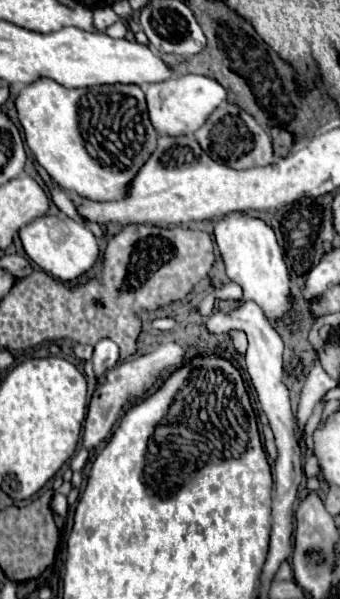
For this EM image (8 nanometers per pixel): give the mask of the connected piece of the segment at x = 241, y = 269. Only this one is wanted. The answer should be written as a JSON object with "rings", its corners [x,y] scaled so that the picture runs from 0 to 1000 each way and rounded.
{"rings":[[[668,357],[632,374],[632,397],[668,444],[668,461],[715,481],[721,497],[774,514],[797,538],[838,544],[850,538],[850,521],[868,511],[868,494],[856,491],[856,457],[803,384],[756,364],[732,364],[721,357]]]}

